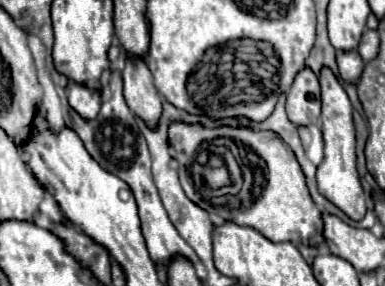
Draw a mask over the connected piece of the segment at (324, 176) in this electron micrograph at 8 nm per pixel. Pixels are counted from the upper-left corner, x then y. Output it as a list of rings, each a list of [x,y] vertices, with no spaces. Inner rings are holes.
[[[329,69],[321,71],[319,81],[321,81],[321,101],[323,101],[321,129],[323,129],[323,143],[325,143],[325,159],[317,167],[319,193],[327,197],[335,207],[339,207],[349,219],[361,221],[367,213],[367,199],[355,167],[355,129],[351,119],[351,103],[343,85]]]

